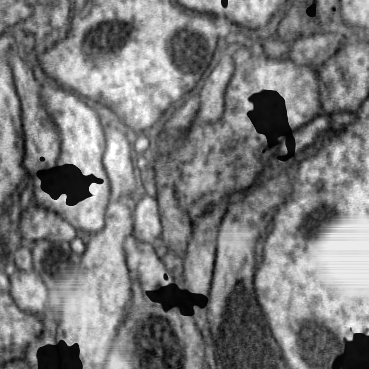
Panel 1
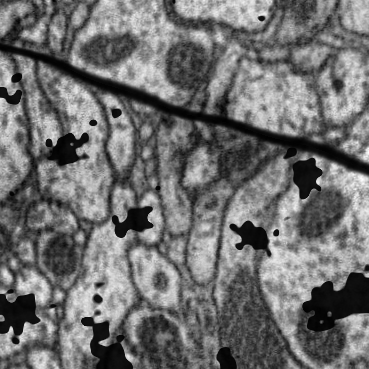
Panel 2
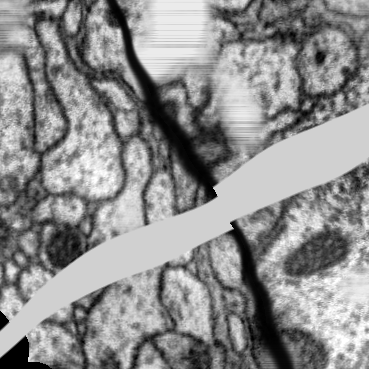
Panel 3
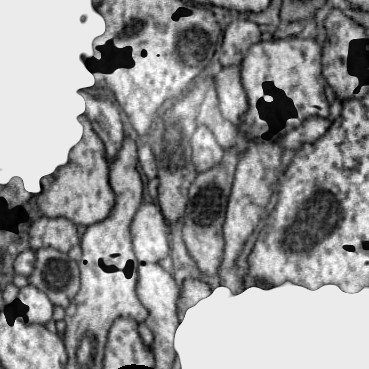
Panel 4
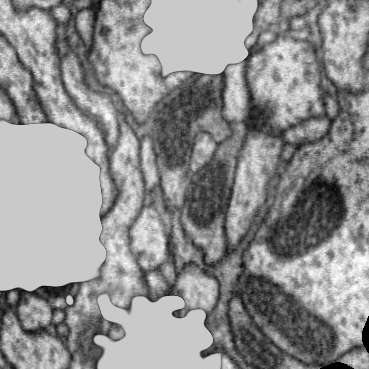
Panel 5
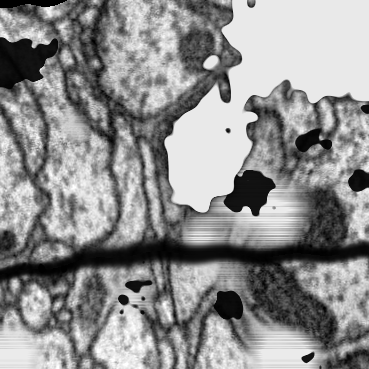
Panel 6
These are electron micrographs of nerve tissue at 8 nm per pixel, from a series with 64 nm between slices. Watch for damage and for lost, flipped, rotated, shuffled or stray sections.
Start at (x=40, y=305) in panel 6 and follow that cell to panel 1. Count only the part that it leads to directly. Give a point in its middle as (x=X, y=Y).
(x=30, y=293)

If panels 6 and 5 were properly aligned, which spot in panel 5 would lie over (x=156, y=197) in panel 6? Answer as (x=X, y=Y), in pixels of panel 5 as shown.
(x=156, y=175)

